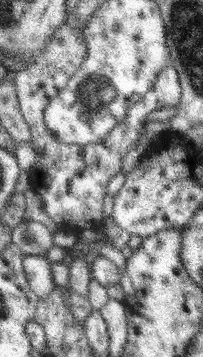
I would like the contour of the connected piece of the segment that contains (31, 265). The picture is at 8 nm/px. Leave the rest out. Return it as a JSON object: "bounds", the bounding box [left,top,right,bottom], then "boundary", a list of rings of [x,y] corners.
{"bounds":[23,255,54,299],"boundary":[[[23,255],[23,269],[32,293],[38,299],[46,299],[54,288],[54,279],[51,273],[51,262],[46,256]]]}

